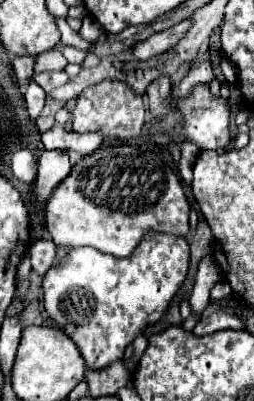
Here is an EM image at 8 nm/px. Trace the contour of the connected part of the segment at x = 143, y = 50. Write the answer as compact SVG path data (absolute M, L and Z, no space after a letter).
M186 19L186 21L166 29L162 33L156 33L150 39L134 45L132 53L136 55L136 59L142 59L142 61L146 61L146 59L150 59L154 55L160 55L160 53L172 49L174 45L178 45L178 41L188 33L190 27L192 27L192 19Z

